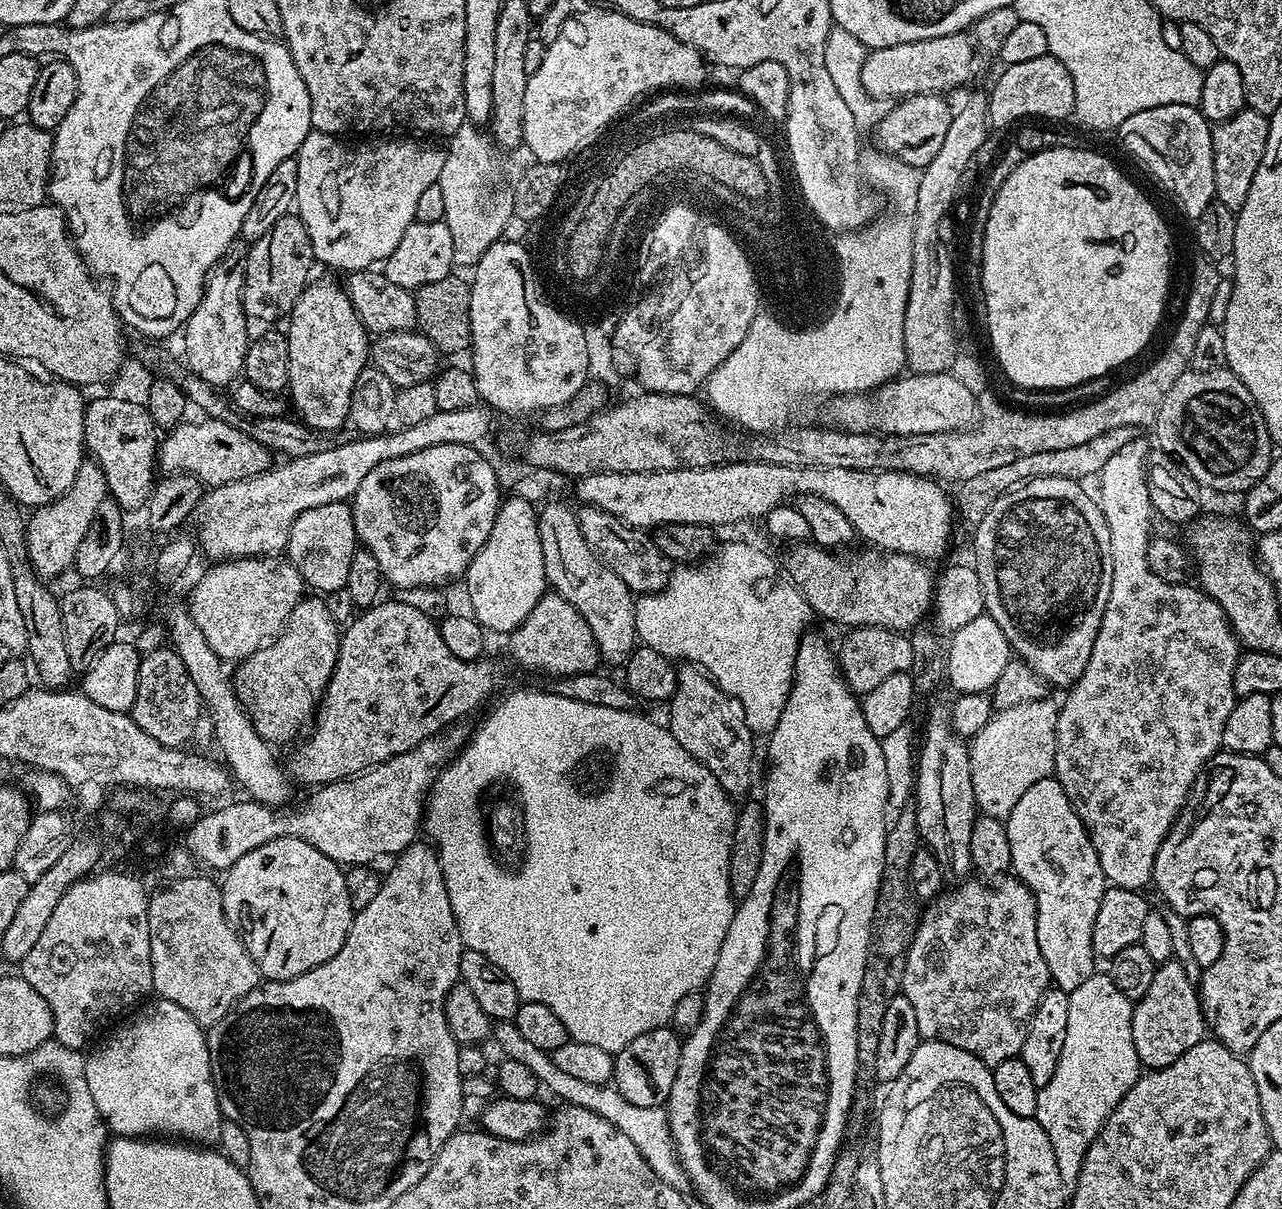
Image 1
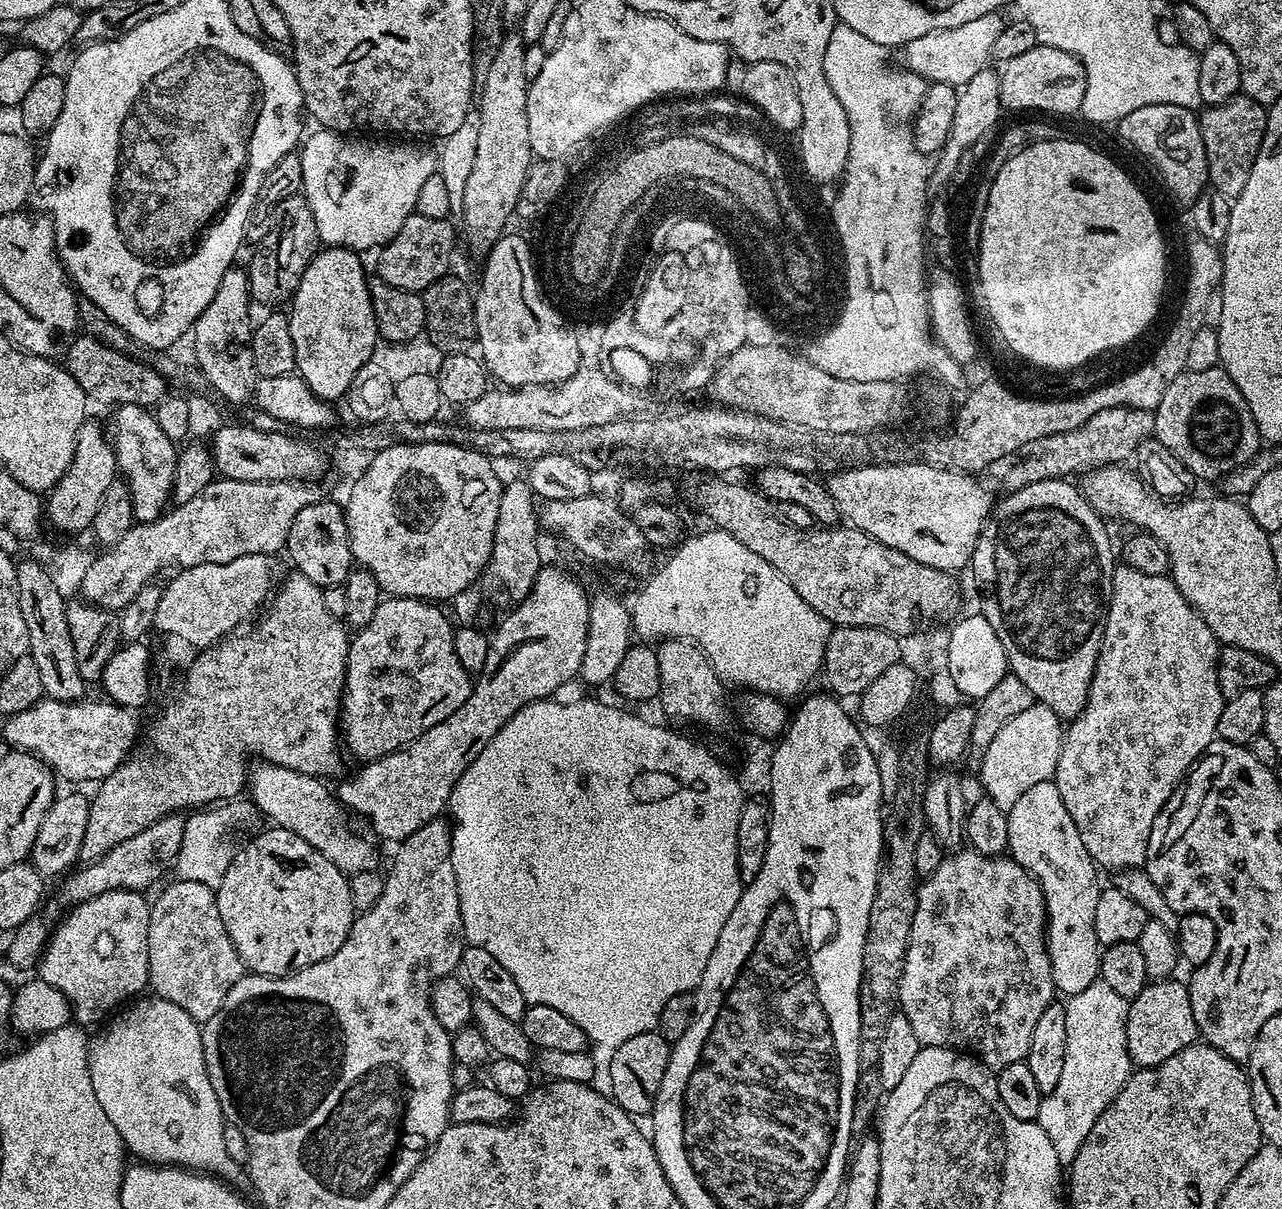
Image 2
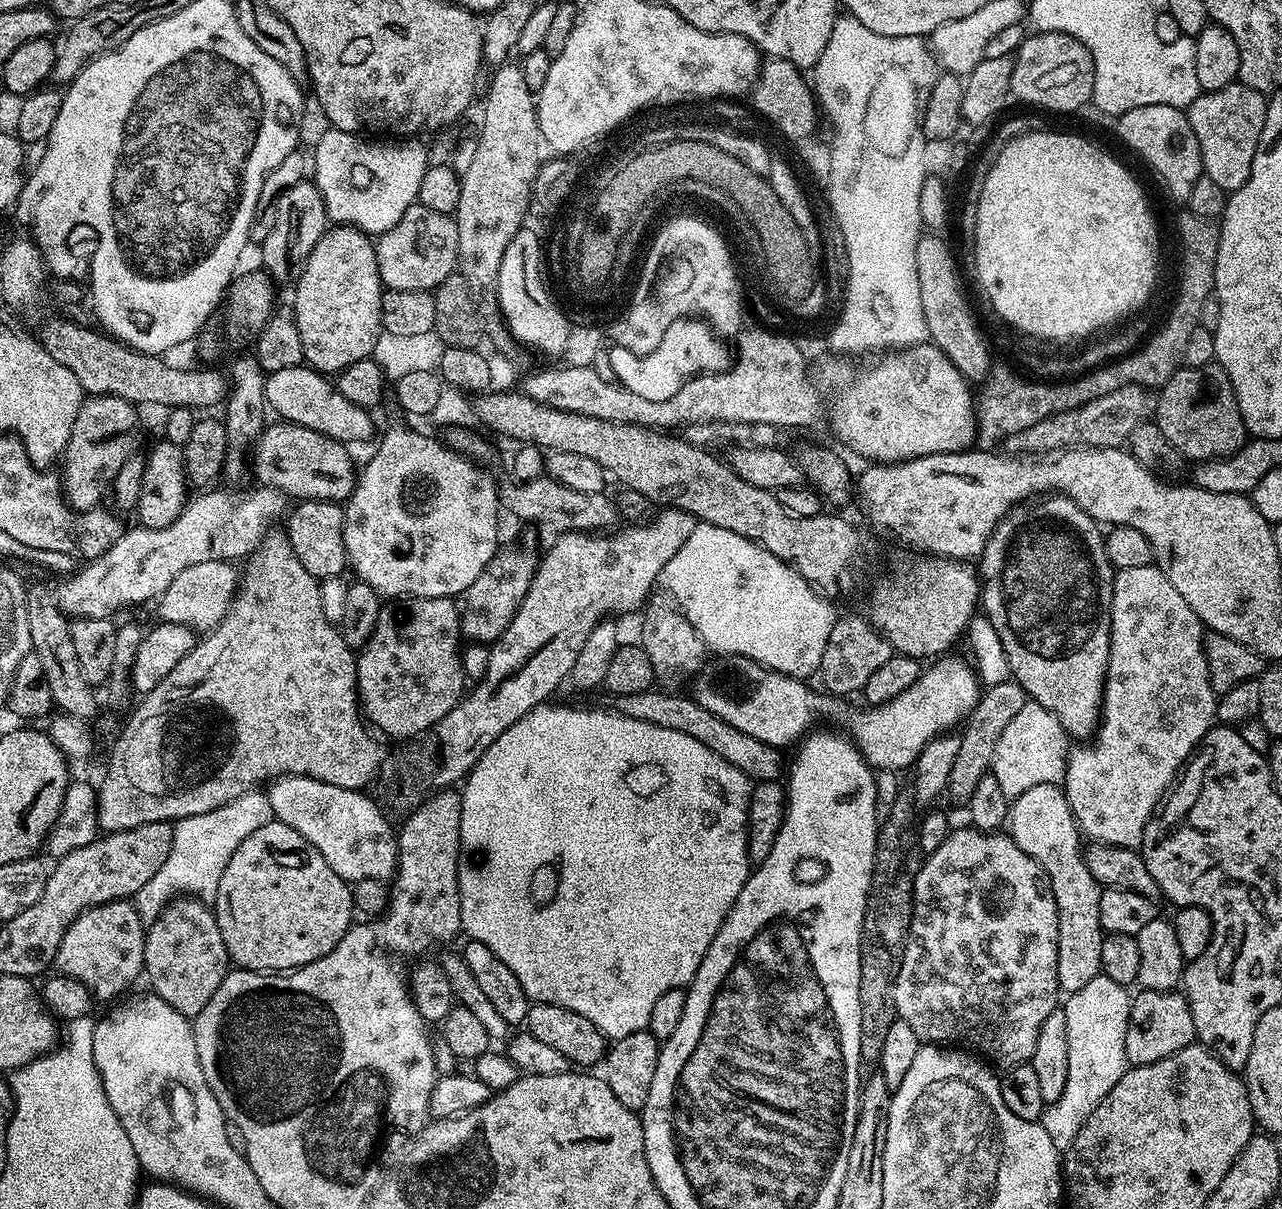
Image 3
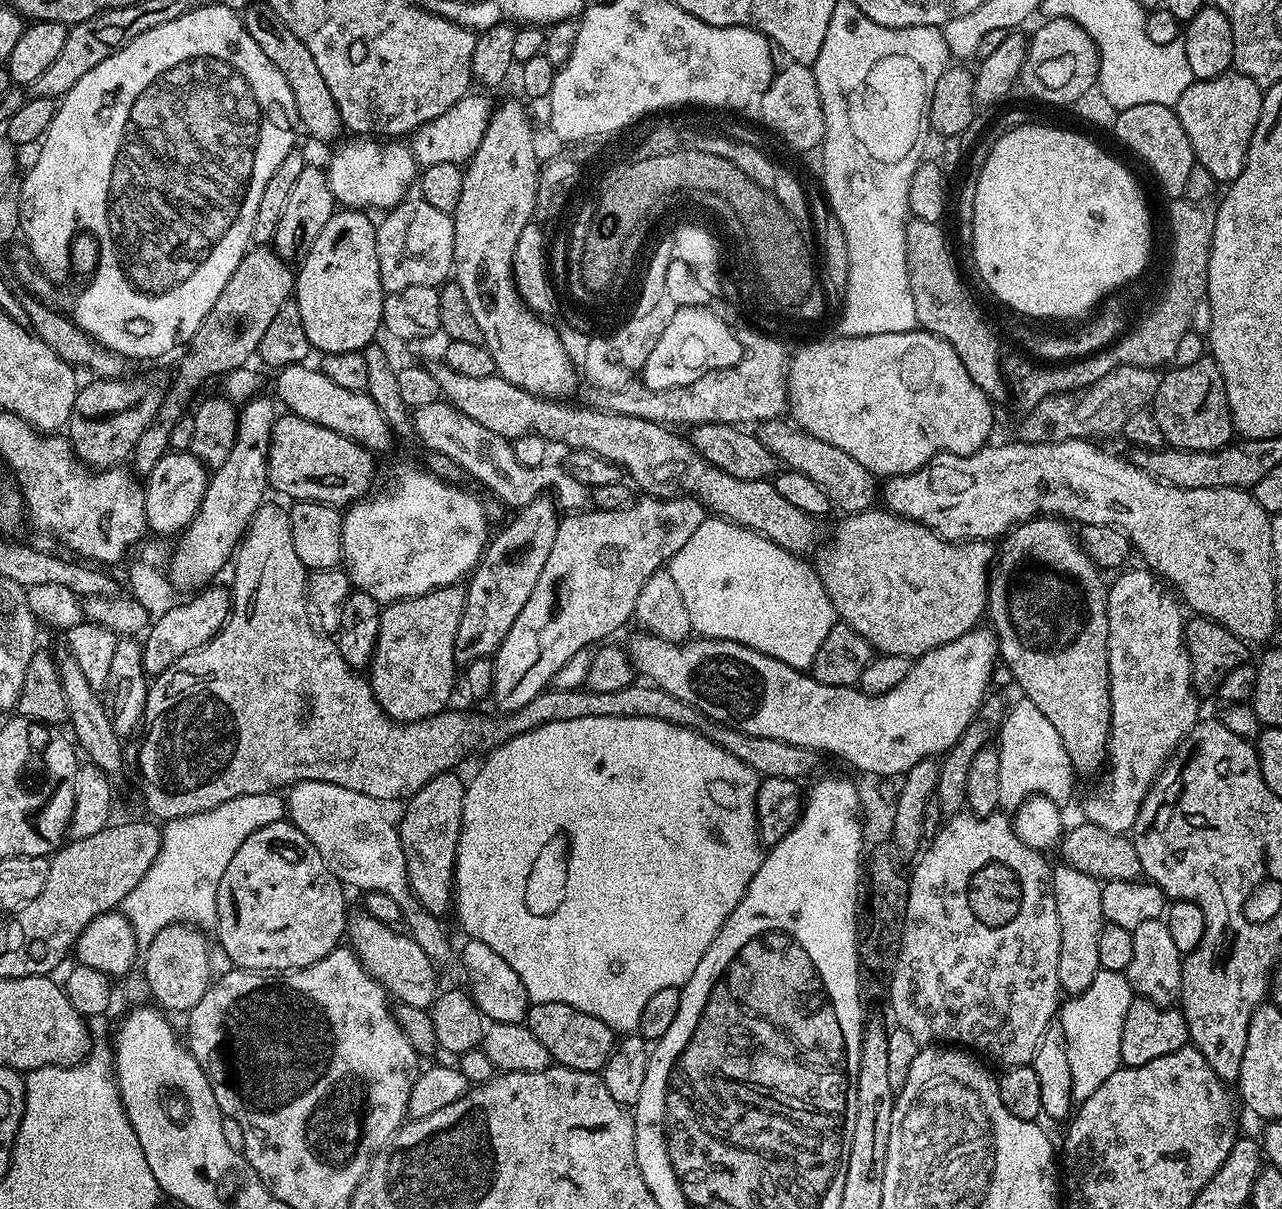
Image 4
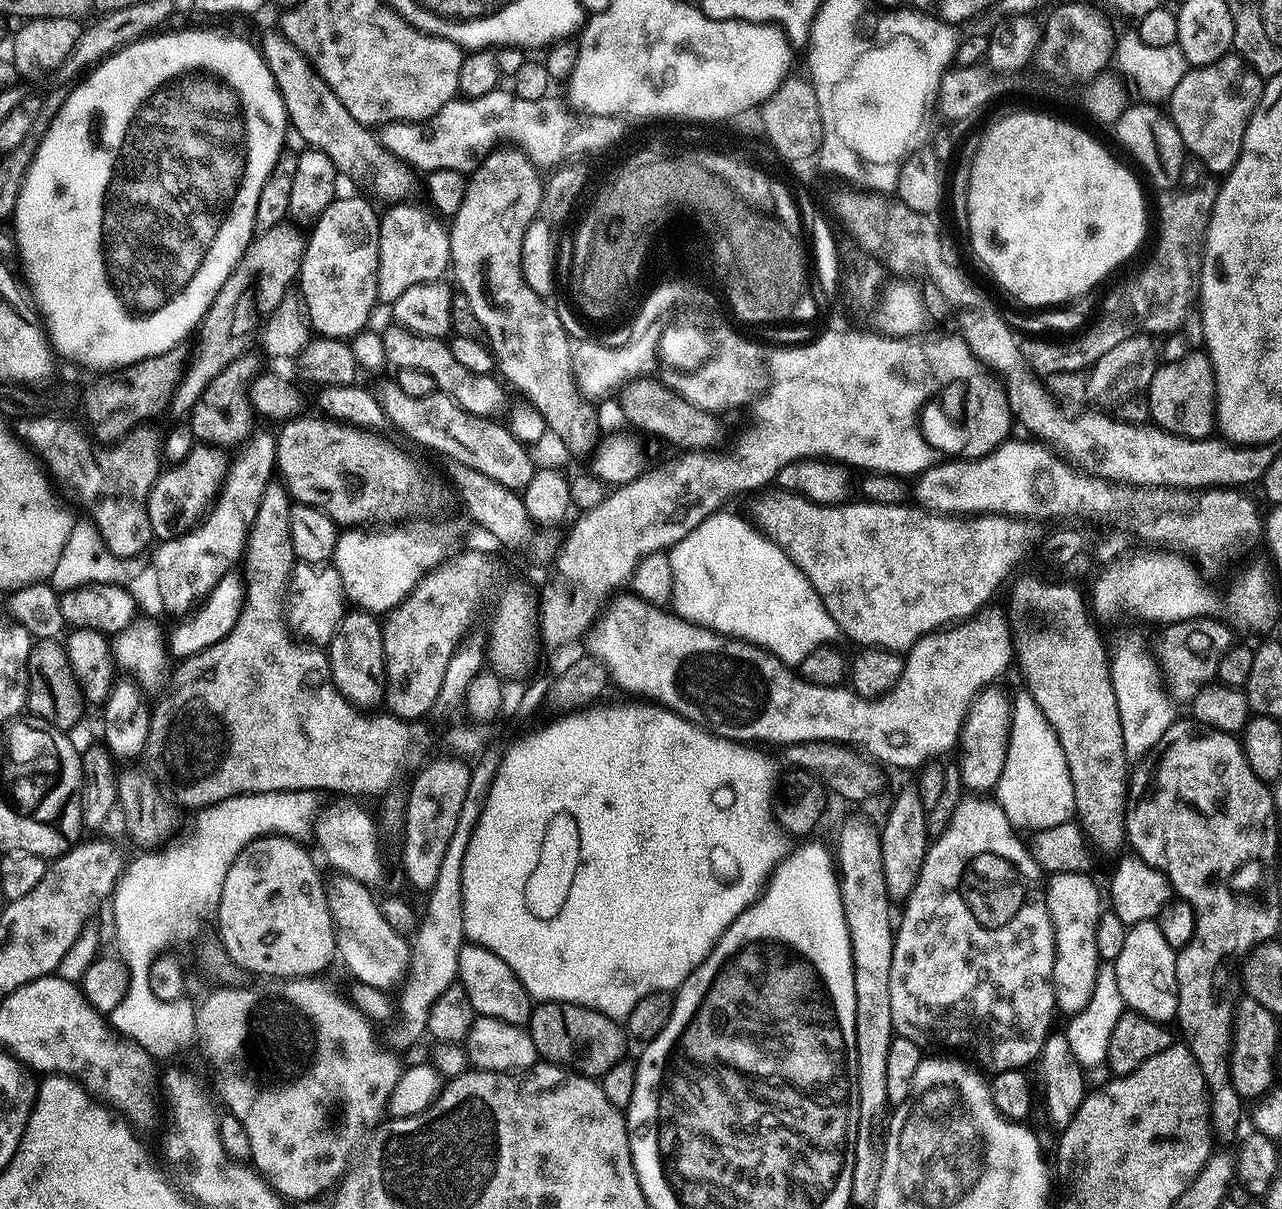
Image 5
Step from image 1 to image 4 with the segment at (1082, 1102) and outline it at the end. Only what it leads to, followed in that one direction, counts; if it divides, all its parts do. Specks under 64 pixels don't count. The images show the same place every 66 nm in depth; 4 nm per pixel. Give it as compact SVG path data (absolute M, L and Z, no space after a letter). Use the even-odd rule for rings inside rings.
M1100 969L1100 973L1082 990L1082 994L1065 999L1058 1009L1058 1022L1066 1034L1066 1058L1070 1058L1070 1082L1073 1101L1090 1098L1110 1074L1122 1067L1122 1022L1130 1010L1134 993L1123 971Z

